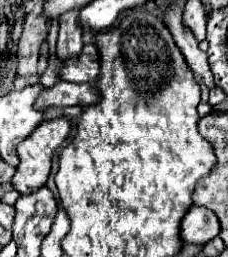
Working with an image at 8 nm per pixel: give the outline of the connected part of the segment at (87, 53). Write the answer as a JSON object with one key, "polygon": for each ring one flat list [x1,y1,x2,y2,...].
{"polygon":[[84,45,78,59,68,59,62,69,62,79,72,83,96,83,100,75,100,53,96,45]]}

